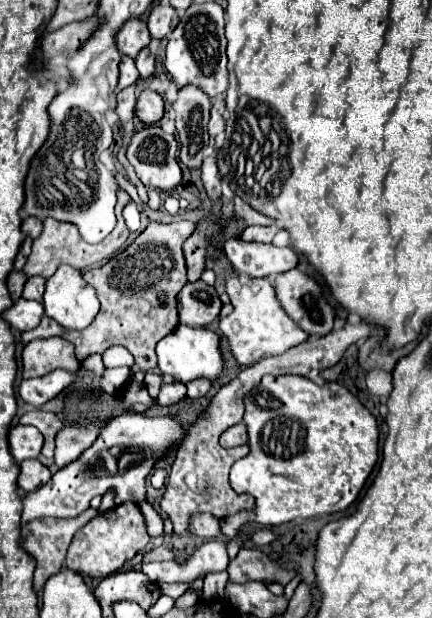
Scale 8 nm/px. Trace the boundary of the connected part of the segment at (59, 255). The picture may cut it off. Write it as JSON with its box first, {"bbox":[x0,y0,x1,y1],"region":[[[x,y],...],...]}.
{"bbox":[23,190,129,278],"region":[[[121,190],[121,192],[119,192],[119,200],[117,200],[117,208],[115,208],[117,226],[115,226],[115,230],[113,230],[105,240],[101,240],[99,244],[85,244],[73,224],[59,222],[59,220],[55,220],[55,218],[45,218],[45,222],[43,222],[43,232],[41,232],[41,236],[39,236],[37,240],[33,240],[33,250],[31,250],[31,254],[29,254],[29,258],[27,258],[25,266],[23,266],[23,272],[25,272],[27,276],[43,276],[43,278],[49,278],[49,276],[57,270],[57,266],[61,266],[61,264],[69,264],[69,266],[73,266],[73,268],[77,268],[77,270],[85,270],[85,268],[89,268],[89,266],[93,266],[93,264],[99,264],[101,260],[109,258],[111,254],[115,254],[115,252],[125,244],[125,240],[129,238],[129,230],[127,230],[127,224],[125,224],[125,220],[123,220],[123,214],[121,214],[121,212],[123,212],[123,206],[125,206],[127,202],[129,202],[129,194],[127,194],[125,190]]]}

